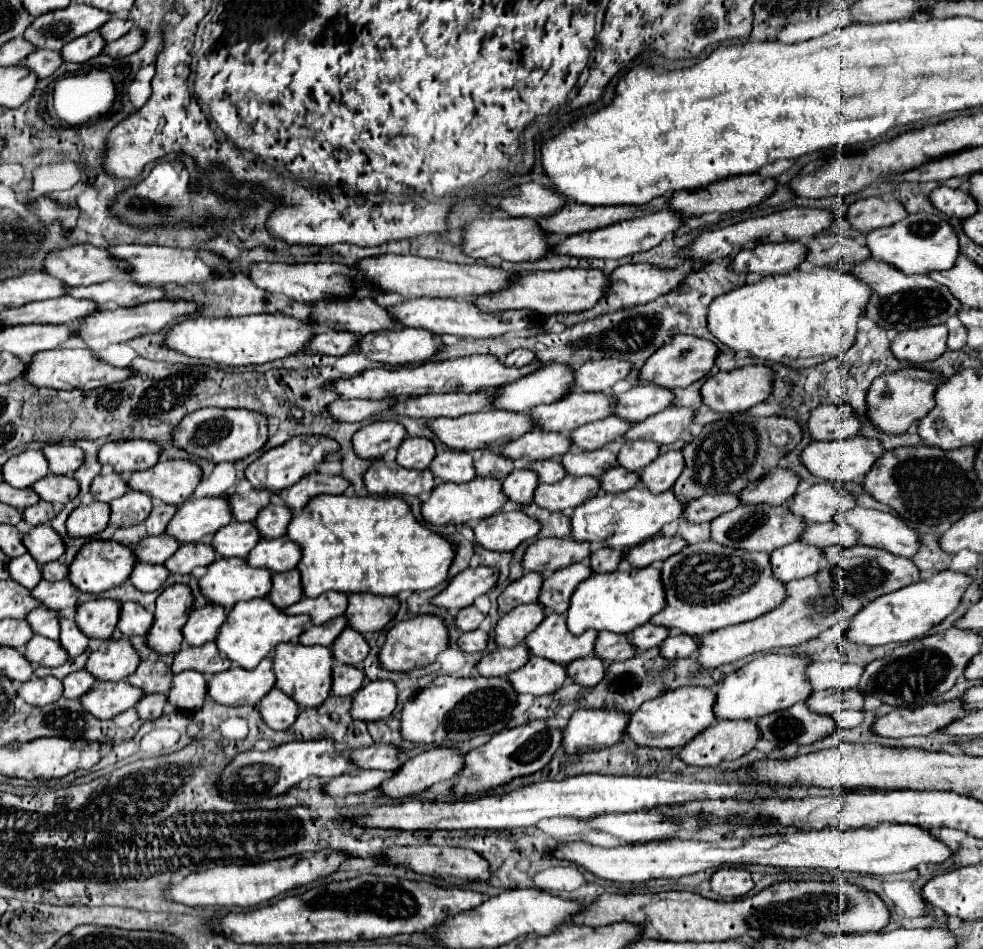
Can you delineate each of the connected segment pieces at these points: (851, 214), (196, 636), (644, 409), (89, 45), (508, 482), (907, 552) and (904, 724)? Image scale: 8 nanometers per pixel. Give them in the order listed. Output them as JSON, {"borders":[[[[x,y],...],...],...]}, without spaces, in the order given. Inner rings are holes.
{"borders":[[[[873,196],[873,198],[857,200],[855,204],[851,204],[847,208],[847,212],[843,216],[847,216],[847,222],[851,224],[851,228],[869,232],[869,230],[877,230],[883,226],[891,226],[891,224],[907,218],[909,212],[905,210],[905,206],[899,200],[887,202],[879,196]]],[[[219,604],[195,608],[187,620],[187,626],[183,626],[183,636],[189,646],[203,646],[205,642],[215,640],[225,620],[227,610]]],[[[657,384],[635,386],[625,394],[617,394],[615,414],[627,418],[631,422],[643,422],[657,412],[671,408],[675,402],[675,394],[669,388],[661,388]]],[[[99,30],[95,32],[89,32],[85,36],[79,36],[75,40],[71,40],[67,44],[67,48],[61,48],[61,54],[63,54],[63,60],[65,62],[89,62],[91,58],[99,56],[105,48],[105,40],[101,36]]],[[[521,468],[521,470],[513,470],[511,476],[503,480],[503,492],[509,496],[509,500],[529,504],[537,484],[539,484],[539,476],[529,468]]],[[[853,508],[851,512],[839,512],[835,522],[851,524],[861,532],[859,542],[865,546],[883,548],[895,556],[913,558],[921,548],[921,536],[915,528],[909,528],[899,516],[881,510]]],[[[957,696],[941,704],[925,704],[919,708],[897,708],[885,716],[879,716],[873,724],[873,732],[887,738],[903,736],[927,736],[959,720],[965,714],[963,698]]]]}

